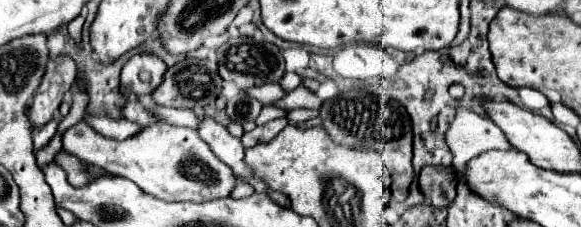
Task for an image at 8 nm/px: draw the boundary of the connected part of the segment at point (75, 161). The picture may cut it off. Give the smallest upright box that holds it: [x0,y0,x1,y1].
[55,152,113,186]

